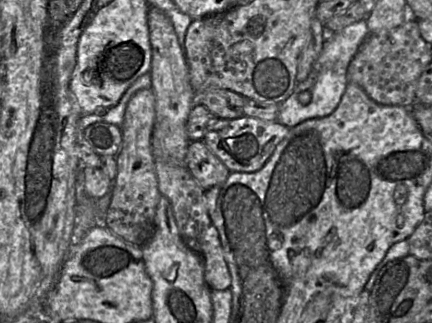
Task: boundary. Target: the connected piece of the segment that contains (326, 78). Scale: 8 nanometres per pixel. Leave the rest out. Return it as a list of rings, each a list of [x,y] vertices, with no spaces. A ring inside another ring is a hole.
[[[366,18],[354,22],[337,32],[329,32],[323,48],[307,78],[297,83],[293,93],[279,104],[277,122],[293,128],[301,122],[313,118],[323,118],[335,111],[348,85],[347,69],[358,49],[369,36]],[[302,92],[311,93],[311,101],[303,105],[299,101]]]

